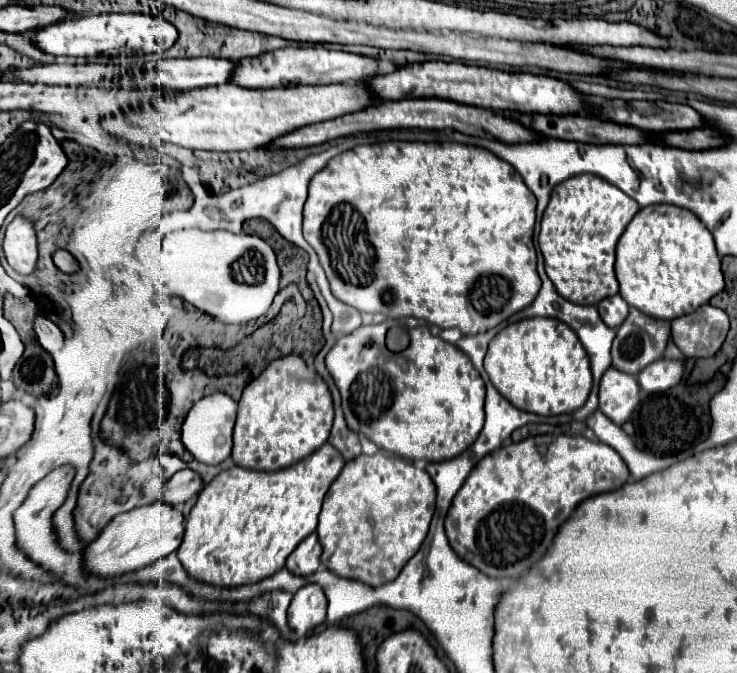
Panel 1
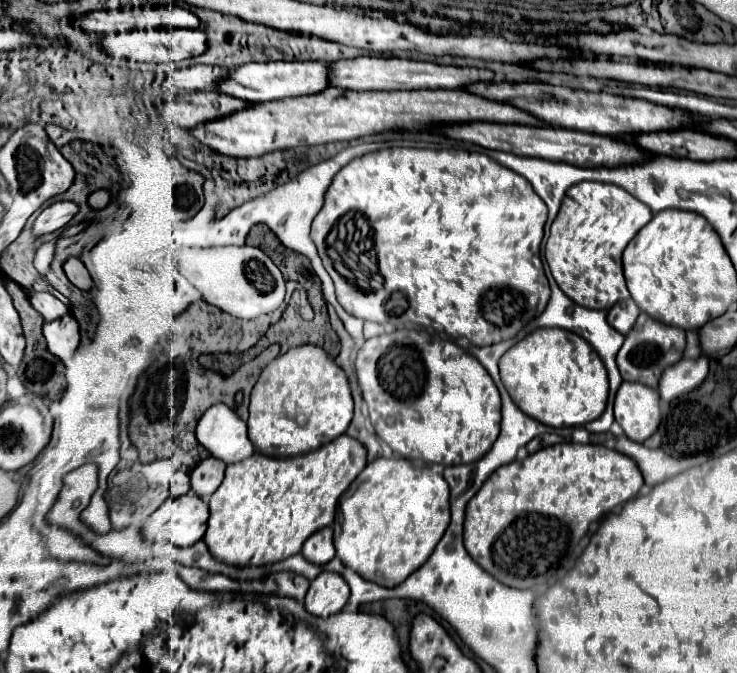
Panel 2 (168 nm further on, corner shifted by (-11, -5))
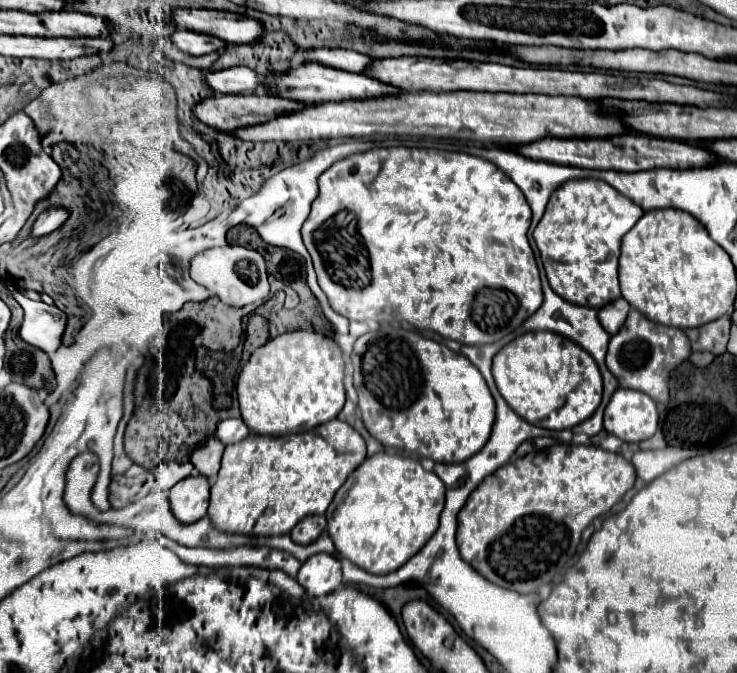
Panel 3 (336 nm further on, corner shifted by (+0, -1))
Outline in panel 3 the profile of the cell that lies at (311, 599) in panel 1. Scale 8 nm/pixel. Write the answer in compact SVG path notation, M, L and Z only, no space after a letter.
M316 554L302 564L296 580L312 598L328 596L342 584L340 560L330 554Z

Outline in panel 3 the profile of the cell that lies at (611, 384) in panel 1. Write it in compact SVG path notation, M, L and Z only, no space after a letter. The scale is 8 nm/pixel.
M618 388L604 410L604 428L624 442L638 444L658 428L656 402L640 390Z

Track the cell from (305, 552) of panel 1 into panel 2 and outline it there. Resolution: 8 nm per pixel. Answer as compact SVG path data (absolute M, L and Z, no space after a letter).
M321 528L315 534L311 534L311 538L307 538L307 542L303 544L303 556L315 564L325 564L335 556L335 546L333 546L333 530Z

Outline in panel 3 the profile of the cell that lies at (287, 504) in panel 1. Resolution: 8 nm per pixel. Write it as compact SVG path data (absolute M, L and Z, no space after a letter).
M340 420L282 438L250 434L244 442L226 446L222 468L210 488L208 518L212 526L224 534L288 534L306 516L324 514L336 490L364 458L366 444L362 436Z

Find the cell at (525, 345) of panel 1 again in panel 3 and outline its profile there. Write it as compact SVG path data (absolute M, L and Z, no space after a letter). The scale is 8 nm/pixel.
M526 332L508 342L492 362L502 398L534 426L566 430L588 420L602 400L602 376L594 358L570 338L554 332Z

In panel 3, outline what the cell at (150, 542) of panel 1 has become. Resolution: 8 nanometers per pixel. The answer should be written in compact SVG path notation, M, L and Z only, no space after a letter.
M188 476L170 488L170 510L180 524L194 524L206 516L208 490L204 476Z

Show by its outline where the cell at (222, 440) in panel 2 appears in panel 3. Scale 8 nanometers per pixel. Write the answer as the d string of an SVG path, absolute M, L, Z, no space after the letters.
M240 418L222 420L222 422L216 426L216 432L214 432L214 436L216 436L224 446L236 444L236 442L244 440L248 434L250 434L250 430L246 428L246 424L244 424Z

